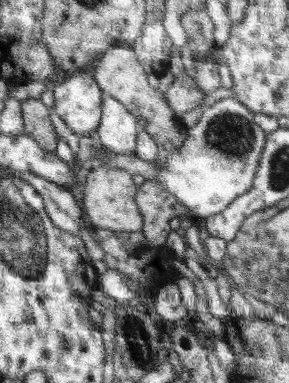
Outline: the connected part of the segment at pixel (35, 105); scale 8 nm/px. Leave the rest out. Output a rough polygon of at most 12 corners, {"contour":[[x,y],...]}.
{"contour":[[42,100],[20,101],[23,133],[45,151],[56,149],[56,131]]}

